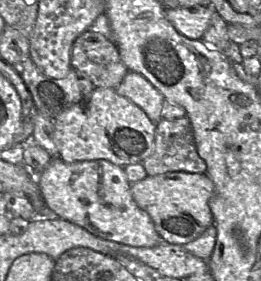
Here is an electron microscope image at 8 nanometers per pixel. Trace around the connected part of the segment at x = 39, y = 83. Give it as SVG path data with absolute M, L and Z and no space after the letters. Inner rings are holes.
M26 58L17 71L32 96L37 112L52 120L65 109L88 98L95 88L92 81L73 68L61 79L44 76L31 58Z

